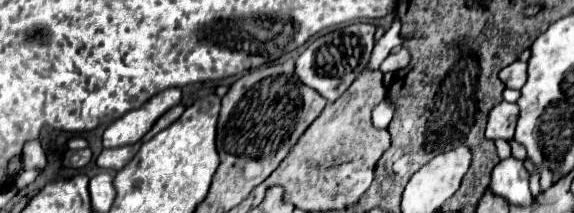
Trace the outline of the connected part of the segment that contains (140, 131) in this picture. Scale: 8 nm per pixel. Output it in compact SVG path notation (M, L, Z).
M164 89L150 97L140 109L128 111L104 131L104 147L122 147L140 141L154 125L154 121L170 107L180 103L180 89Z

